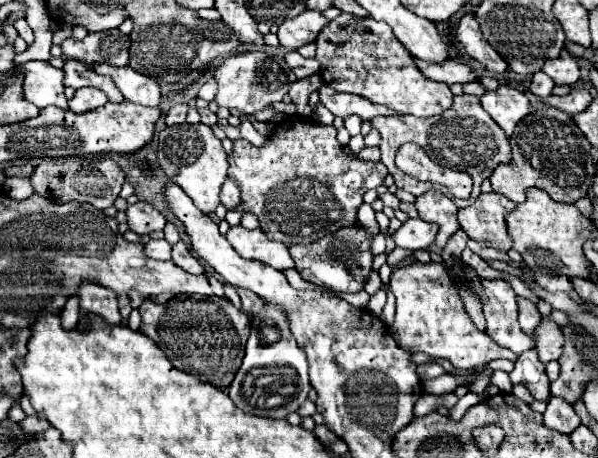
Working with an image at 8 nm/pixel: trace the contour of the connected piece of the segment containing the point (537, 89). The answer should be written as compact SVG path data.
M541 71L533 75L533 81L531 81L531 87L529 91L537 97L549 97L551 95L551 89L555 87L555 83L551 83L551 79L547 79Z

